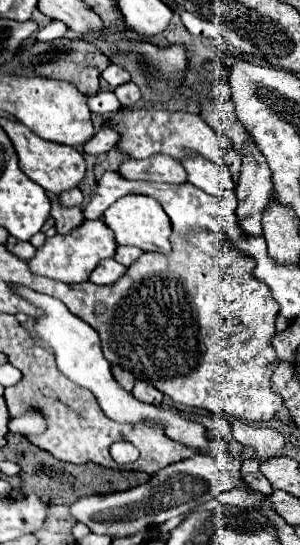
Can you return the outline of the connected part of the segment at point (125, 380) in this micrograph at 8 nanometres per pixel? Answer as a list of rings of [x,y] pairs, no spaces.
[[[112,366],[112,376],[116,378],[116,382],[118,382],[126,392],[132,392],[132,386],[134,386],[134,378],[132,378],[132,374],[120,370],[118,366]]]

